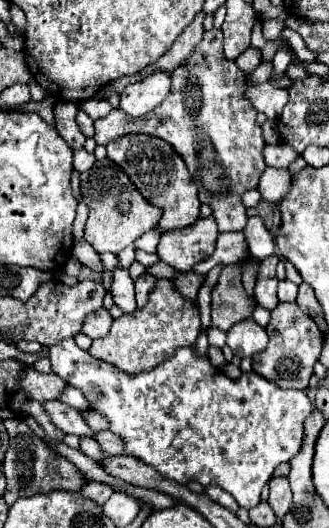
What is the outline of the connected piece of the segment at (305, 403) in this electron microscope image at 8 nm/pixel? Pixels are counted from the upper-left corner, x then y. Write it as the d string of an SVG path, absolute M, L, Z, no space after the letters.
M74 338L50 346L50 362L54 374L62 376L70 386L82 390L92 408L110 420L110 430L126 442L124 454L140 458L158 474L178 484L186 484L188 480L196 480L202 486L216 484L232 494L238 506L246 510L260 504L262 488L270 480L274 468L288 462L294 452L298 452L302 446L302 424L312 412L306 392L274 388L274 384L262 380L256 372L230 380L222 374L222 370L208 362L208 356L196 356L194 346L180 348L158 368L138 376L126 376L124 372L118 372L118 368L90 356L76 346Z

